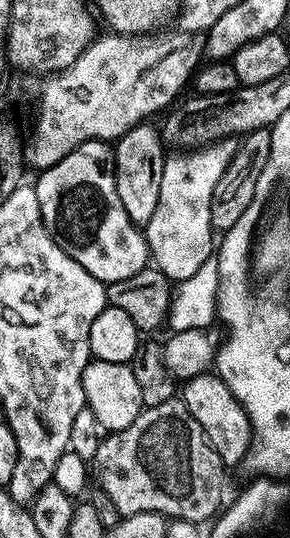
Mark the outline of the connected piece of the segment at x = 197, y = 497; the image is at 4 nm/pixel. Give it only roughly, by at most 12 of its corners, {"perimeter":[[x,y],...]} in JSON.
{"perimeter":[[182,399],[101,442],[121,516],[210,521],[223,459]]}

